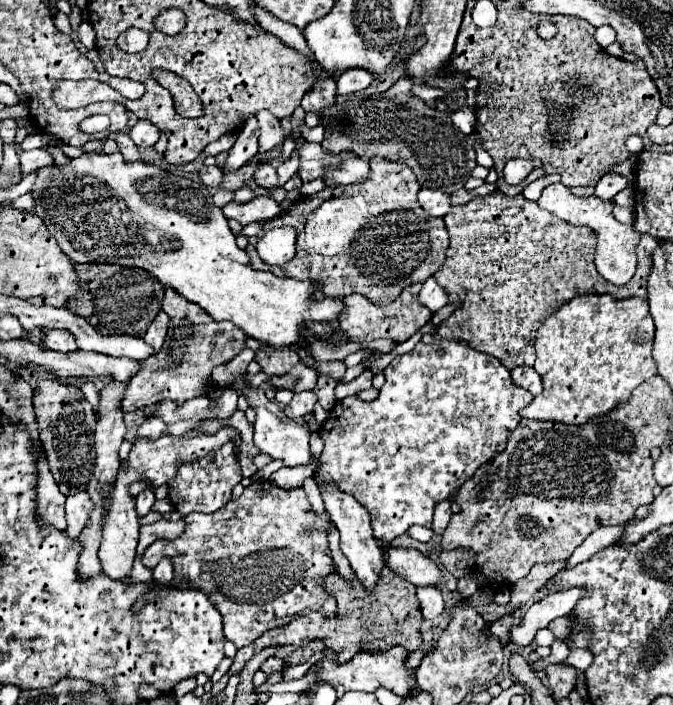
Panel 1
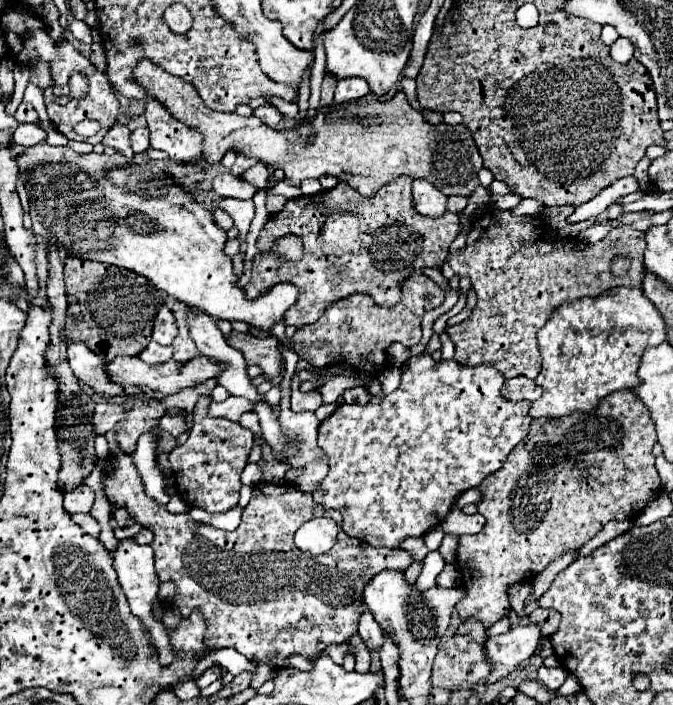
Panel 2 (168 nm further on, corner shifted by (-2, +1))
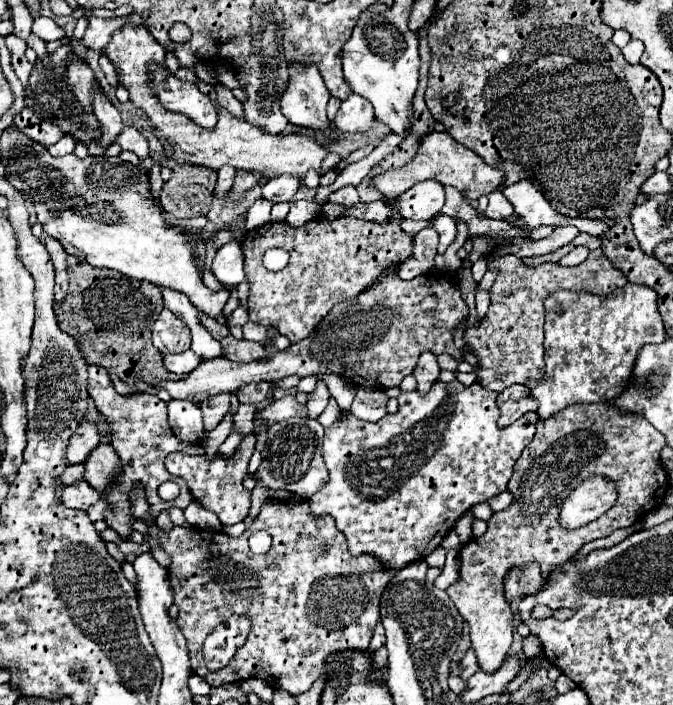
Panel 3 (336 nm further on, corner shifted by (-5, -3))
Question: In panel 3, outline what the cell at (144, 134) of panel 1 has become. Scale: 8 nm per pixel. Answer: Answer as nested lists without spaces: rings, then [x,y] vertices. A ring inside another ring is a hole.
[[[123,126],[121,134],[115,138],[115,142],[123,148],[123,150],[129,150],[129,152],[135,152],[139,158],[145,158],[149,154],[149,144],[145,140],[145,136],[133,128],[133,126]]]

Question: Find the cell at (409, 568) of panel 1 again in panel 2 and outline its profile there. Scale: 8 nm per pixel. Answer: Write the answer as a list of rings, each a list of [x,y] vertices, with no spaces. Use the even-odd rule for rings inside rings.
[[[116,454],[114,472],[106,480],[106,494],[114,502],[114,506],[124,506],[130,516],[136,518],[136,522],[154,532],[154,542],[150,546],[154,550],[156,574],[160,580],[174,580],[174,604],[180,608],[182,616],[188,616],[194,608],[200,608],[204,612],[208,626],[208,648],[230,646],[246,658],[264,662],[272,668],[280,668],[282,660],[290,654],[312,658],[318,656],[332,642],[346,642],[358,630],[358,618],[362,614],[362,576],[370,578],[380,570],[404,572],[414,562],[412,554],[402,548],[360,548],[360,542],[346,532],[338,534],[336,546],[332,546],[326,554],[314,556],[308,552],[300,552],[294,546],[294,532],[300,528],[302,522],[318,516],[328,516],[342,524],[342,516],[336,510],[324,510],[312,500],[310,492],[300,492],[290,484],[256,484],[252,498],[244,508],[242,522],[234,532],[194,522],[192,518],[188,518],[188,514],[170,514],[162,504],[156,504],[152,498],[146,496],[144,484],[128,454]]]

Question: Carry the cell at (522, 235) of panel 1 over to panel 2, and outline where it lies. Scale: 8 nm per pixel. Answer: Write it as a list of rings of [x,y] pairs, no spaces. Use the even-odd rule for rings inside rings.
[[[490,208],[470,228],[466,248],[458,252],[450,252],[446,258],[454,274],[468,276],[474,292],[478,292],[478,304],[472,310],[470,318],[466,318],[464,322],[456,326],[446,328],[448,336],[452,338],[456,346],[454,360],[462,364],[470,364],[470,366],[476,366],[480,362],[492,362],[506,378],[528,376],[534,380],[540,372],[540,362],[542,362],[536,332],[544,326],[544,322],[552,316],[552,312],[566,300],[576,300],[582,296],[598,296],[616,286],[642,288],[642,280],[646,272],[644,250],[646,250],[644,234],[630,226],[620,226],[612,230],[604,240],[596,244],[588,244],[576,238],[560,238],[552,234],[552,230],[546,224],[542,222],[534,224],[532,216],[516,216],[512,214],[512,210]],[[616,254],[628,256],[632,262],[624,278],[614,278],[610,274],[610,258]]]

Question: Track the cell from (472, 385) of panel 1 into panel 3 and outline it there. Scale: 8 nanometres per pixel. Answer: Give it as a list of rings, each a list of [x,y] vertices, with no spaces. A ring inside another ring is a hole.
[[[455,380],[451,384],[435,382],[425,396],[417,390],[401,392],[399,412],[387,414],[379,422],[363,422],[347,412],[343,420],[325,428],[323,458],[329,470],[329,480],[309,498],[311,514],[333,516],[337,530],[345,534],[353,556],[371,554],[391,570],[401,570],[411,562],[427,558],[441,546],[441,540],[465,512],[507,490],[517,458],[535,436],[535,424],[539,420],[535,412],[527,412],[509,428],[497,428],[499,408],[495,398],[495,392],[477,382],[465,388]]]

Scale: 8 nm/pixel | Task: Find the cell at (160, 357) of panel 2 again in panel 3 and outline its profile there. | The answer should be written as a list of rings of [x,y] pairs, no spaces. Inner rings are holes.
[[[191,350],[181,354],[165,354],[165,368],[175,374],[187,374],[193,372],[195,366],[199,366],[201,358],[195,356]]]

